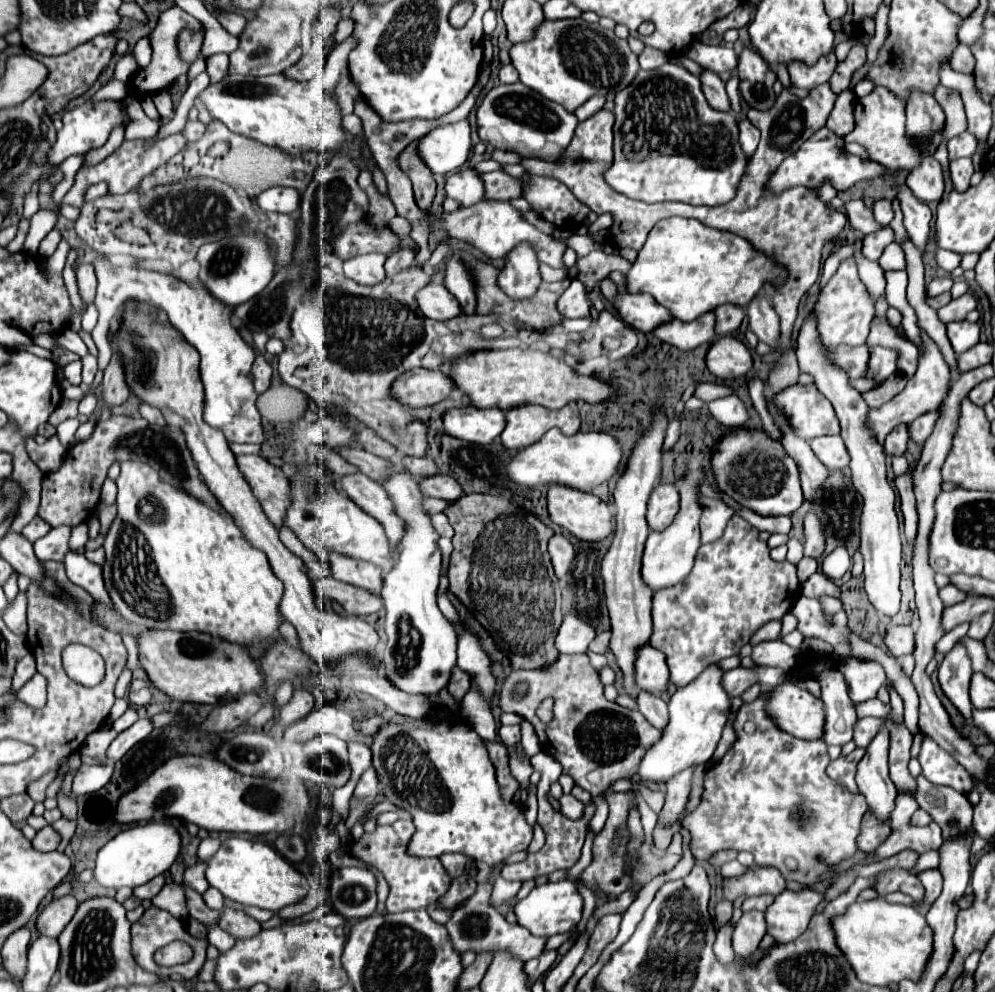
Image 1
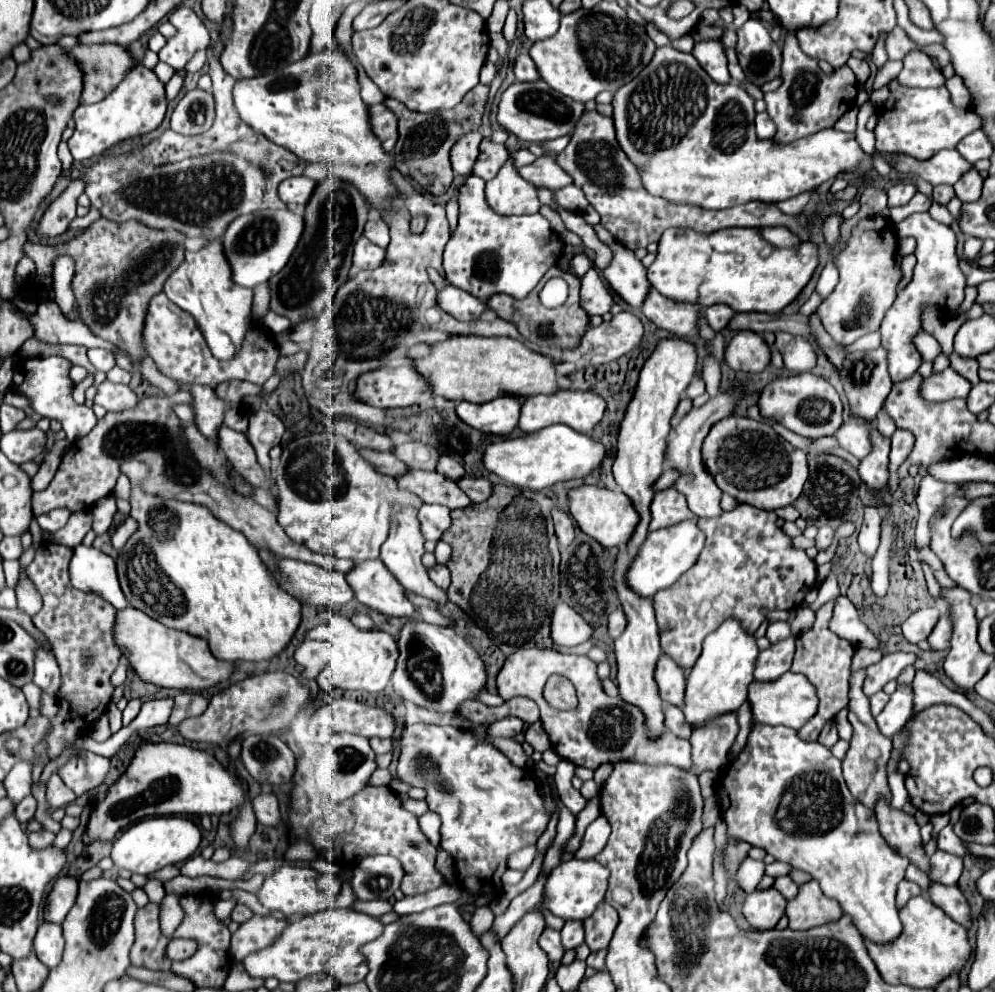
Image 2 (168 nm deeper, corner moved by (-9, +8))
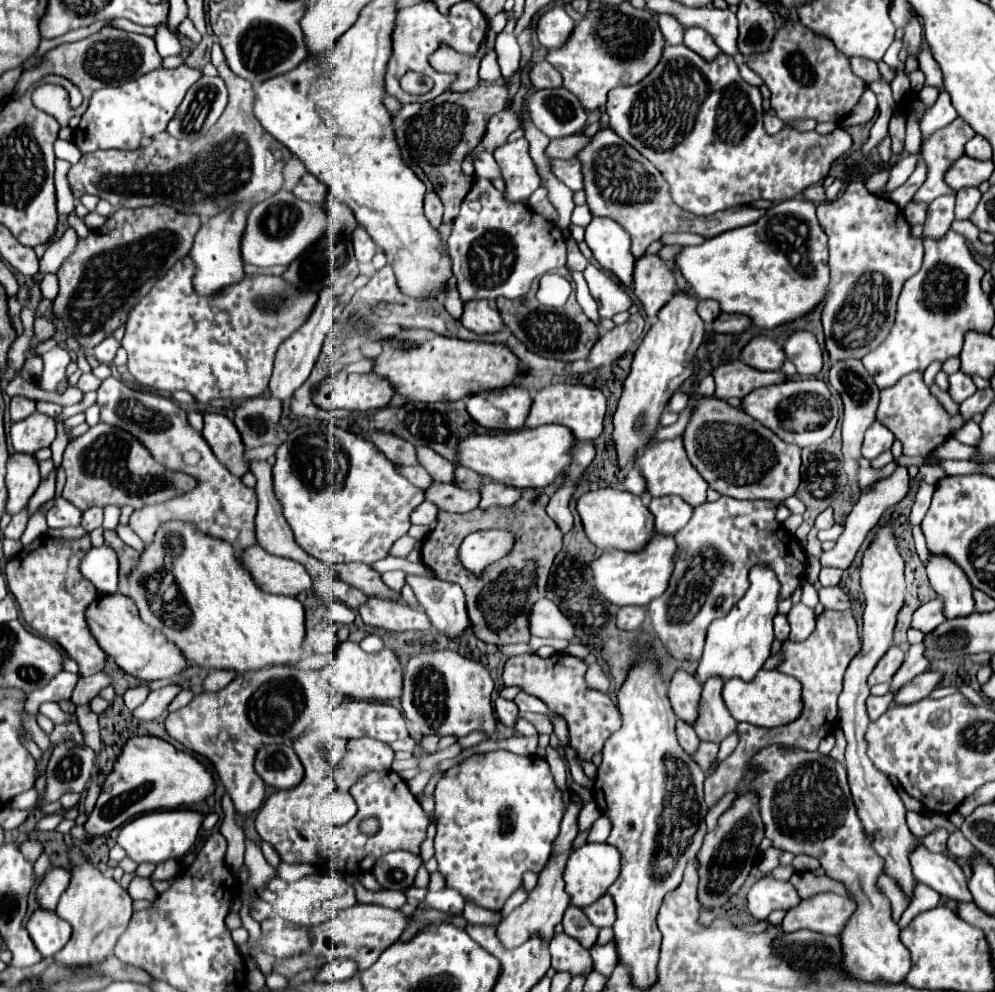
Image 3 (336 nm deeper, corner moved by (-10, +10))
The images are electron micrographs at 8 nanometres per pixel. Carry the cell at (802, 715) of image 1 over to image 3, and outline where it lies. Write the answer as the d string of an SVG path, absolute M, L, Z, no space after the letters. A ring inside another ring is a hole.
M760 669L752 681L740 681L736 677L724 681L722 699L732 717L738 723L746 721L760 727L780 727L788 721L794 721L800 715L800 683L780 671Z

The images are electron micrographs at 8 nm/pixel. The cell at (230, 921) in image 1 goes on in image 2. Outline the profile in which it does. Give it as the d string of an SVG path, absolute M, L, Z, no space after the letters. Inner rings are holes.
M253 915L249 921L241 923L231 937L231 955L241 961L253 951L259 951L273 943L273 939L287 927L285 919Z

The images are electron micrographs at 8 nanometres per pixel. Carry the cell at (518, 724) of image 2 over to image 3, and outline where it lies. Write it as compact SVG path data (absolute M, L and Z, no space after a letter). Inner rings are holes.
M498 697L494 701L494 707L496 707L496 713L498 713L498 719L506 725L506 727L512 727L516 717L518 717L518 707L514 701L506 701L502 697Z

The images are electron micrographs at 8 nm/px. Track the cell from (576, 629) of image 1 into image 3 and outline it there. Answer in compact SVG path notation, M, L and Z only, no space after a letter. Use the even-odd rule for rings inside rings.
M538 599L528 611L528 627L536 637L574 639L574 625L550 599Z

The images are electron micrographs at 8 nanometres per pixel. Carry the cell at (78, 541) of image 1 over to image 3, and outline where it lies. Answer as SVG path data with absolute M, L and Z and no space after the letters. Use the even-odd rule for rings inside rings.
M108 505L104 507L104 529L116 529L118 527L118 519L120 519L120 507Z

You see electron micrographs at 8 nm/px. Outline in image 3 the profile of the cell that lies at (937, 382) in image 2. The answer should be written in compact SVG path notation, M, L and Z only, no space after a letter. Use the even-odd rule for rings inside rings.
M960 371L954 373L950 377L950 397L956 401L956 403L962 403L964 399L972 397L974 395L974 381L970 377L964 377Z

